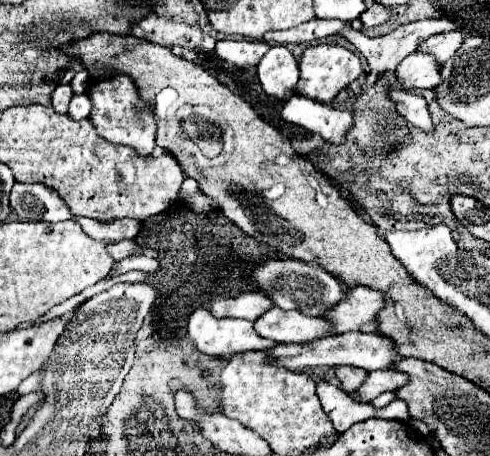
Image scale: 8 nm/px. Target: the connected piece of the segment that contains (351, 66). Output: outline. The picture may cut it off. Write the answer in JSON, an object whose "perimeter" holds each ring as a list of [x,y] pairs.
{"perimeter":[[[312,44],[298,58],[298,70],[300,70],[300,80],[294,88],[294,92],[300,96],[306,96],[310,100],[330,104],[338,96],[340,90],[344,90],[350,82],[354,82],[362,74],[362,62],[352,50],[346,50],[344,46]]]}

